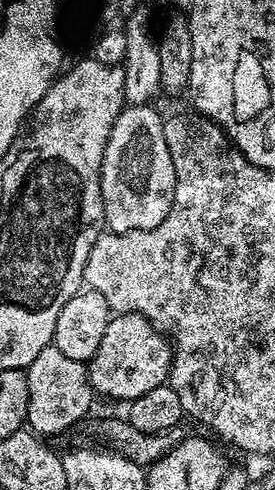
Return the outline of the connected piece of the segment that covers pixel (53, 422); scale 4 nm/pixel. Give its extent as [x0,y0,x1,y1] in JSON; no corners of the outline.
[26,344,94,436]

